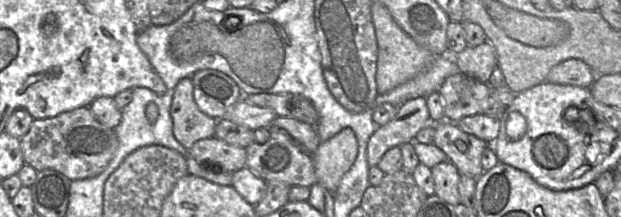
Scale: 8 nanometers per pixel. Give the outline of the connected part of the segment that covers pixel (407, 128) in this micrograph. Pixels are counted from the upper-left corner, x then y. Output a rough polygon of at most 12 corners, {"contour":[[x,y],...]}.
{"contour":[[426,97],[398,106],[369,139],[367,162],[414,142],[430,123]]}

